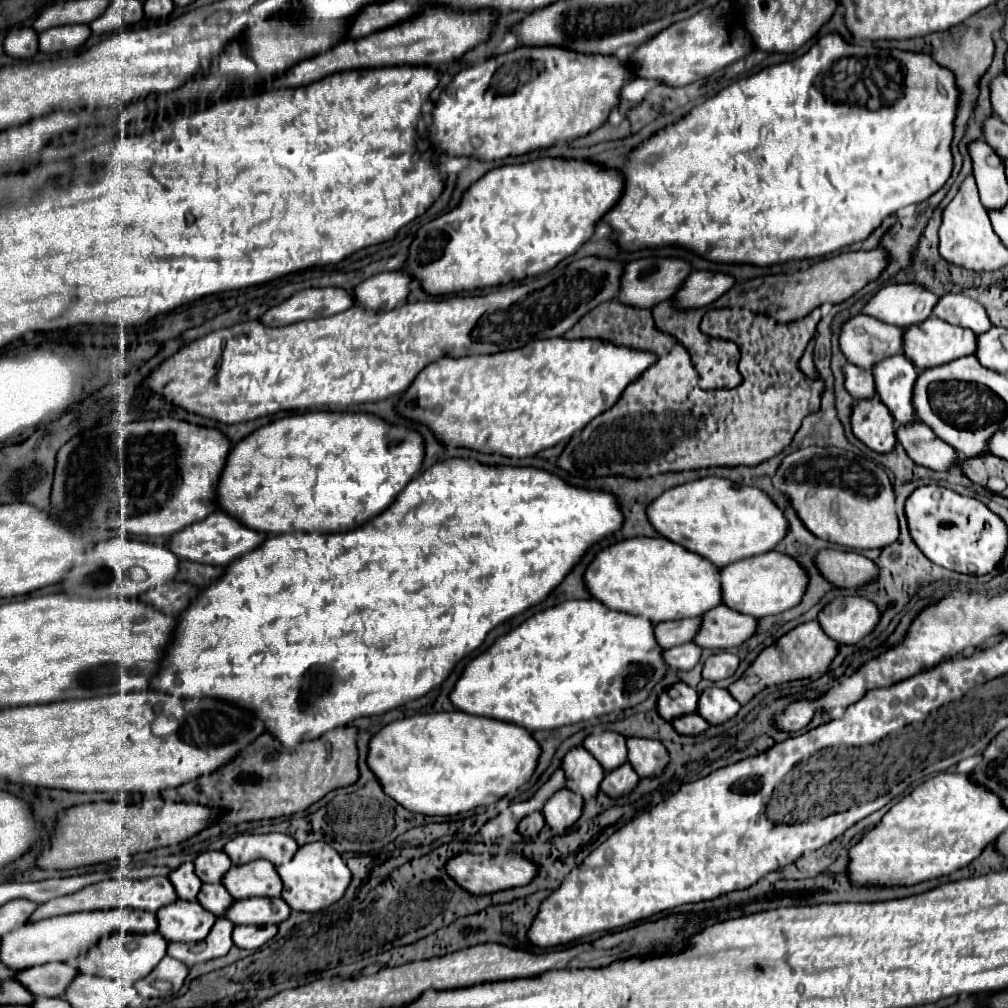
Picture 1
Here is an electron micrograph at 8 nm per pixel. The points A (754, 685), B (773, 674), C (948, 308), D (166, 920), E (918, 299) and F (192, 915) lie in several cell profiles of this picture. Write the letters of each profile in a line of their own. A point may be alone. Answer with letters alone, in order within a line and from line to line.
A B
C
D F
E

